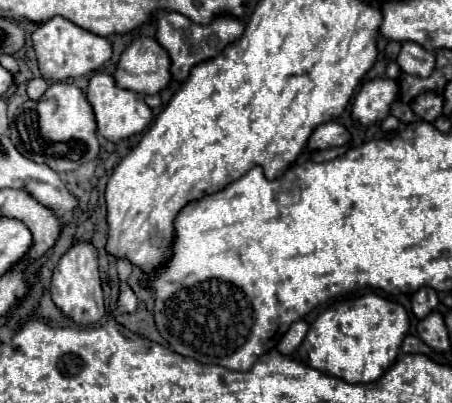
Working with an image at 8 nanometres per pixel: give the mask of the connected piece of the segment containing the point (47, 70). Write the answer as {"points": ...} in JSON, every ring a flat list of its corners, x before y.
{"points":[[55,16,55,18,47,20,45,24,41,24,33,32,31,38,33,38,33,48,37,54,41,76,51,82,85,76,85,74,97,70,99,66,103,66,111,58,111,52,113,52,109,38,83,30,81,26,69,22,67,18,61,18,61,16]]}

